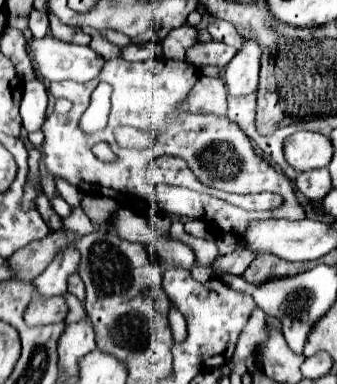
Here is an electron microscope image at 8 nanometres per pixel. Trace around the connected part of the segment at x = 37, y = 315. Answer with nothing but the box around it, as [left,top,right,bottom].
[26,295,68,327]

